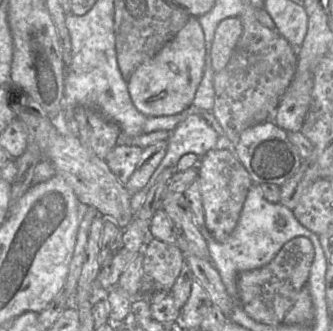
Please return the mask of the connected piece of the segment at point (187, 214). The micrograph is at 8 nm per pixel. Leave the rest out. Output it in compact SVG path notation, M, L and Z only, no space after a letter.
M168 192L164 194L160 208L166 213L173 225L173 231L176 238L175 245L185 254L185 266L190 269L195 279L202 284L213 304L225 314L229 314L233 309L233 306L236 305L236 300L228 294L219 272L209 261L208 242L193 220L188 201L181 193Z

